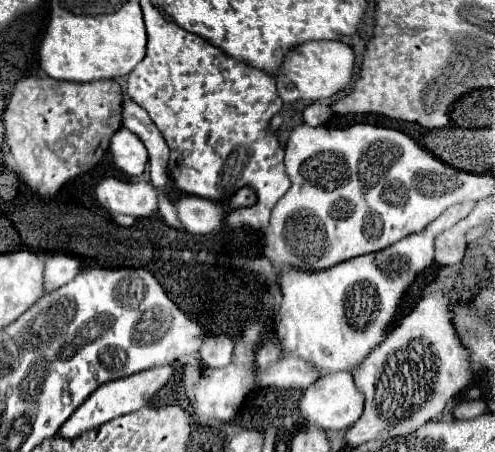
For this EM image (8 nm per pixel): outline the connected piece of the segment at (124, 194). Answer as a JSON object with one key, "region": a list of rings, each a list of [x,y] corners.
{"region":[[[101,178],[95,186],[95,200],[107,212],[129,214],[133,218],[149,218],[157,214],[157,192],[151,182],[141,178]]]}

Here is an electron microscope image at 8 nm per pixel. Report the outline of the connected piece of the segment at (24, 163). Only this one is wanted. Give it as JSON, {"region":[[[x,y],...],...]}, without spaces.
{"region":[[[37,76],[19,80],[5,110],[5,142],[9,145],[5,166],[23,178],[39,196],[55,196],[69,180],[89,172],[103,158],[111,136],[121,128],[121,102],[121,88],[115,80],[95,80],[95,84],[63,84]]]}

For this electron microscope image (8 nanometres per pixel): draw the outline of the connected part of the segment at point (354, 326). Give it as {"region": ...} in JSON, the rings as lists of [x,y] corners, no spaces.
{"region":[[[473,202],[455,204],[423,232],[411,234],[381,252],[337,264],[325,272],[285,270],[281,274],[283,302],[275,324],[285,354],[295,354],[315,364],[321,368],[323,376],[339,370],[351,372],[377,344],[383,342],[389,324],[399,312],[405,290],[419,272],[434,263],[435,236],[465,218],[473,206]]]}

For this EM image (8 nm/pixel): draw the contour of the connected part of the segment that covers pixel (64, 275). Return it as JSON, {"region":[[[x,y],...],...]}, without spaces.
{"region":[[[51,254],[45,262],[45,292],[53,292],[71,282],[81,272],[81,262],[71,254]]]}

